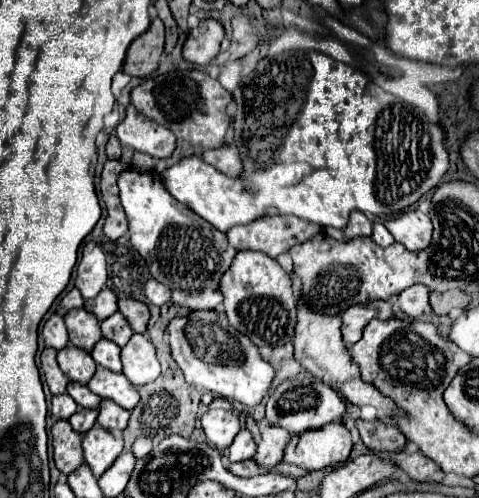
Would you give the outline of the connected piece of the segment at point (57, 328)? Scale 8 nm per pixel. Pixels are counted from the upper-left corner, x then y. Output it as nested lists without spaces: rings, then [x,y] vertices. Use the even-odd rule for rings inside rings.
[[[53,314],[53,316],[45,322],[45,326],[43,326],[41,334],[43,334],[45,344],[47,344],[47,346],[51,346],[51,348],[61,350],[63,346],[67,346],[67,344],[69,344],[65,322],[63,322],[63,318],[61,318],[61,316],[57,316],[57,314]]]

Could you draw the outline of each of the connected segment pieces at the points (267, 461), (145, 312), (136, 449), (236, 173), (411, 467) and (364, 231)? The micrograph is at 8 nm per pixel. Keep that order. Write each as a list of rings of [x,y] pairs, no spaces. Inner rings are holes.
[[[261,422],[259,428],[261,428],[263,440],[257,446],[255,460],[267,468],[273,468],[283,460],[283,450],[291,440],[291,434],[285,428],[275,428],[273,424],[267,424],[267,422]]]
[[[123,298],[119,300],[119,312],[127,318],[129,326],[133,328],[133,332],[145,332],[147,322],[149,322],[149,308],[143,302],[137,302],[133,298]]]
[[[141,436],[133,442],[133,454],[135,458],[141,458],[141,456],[147,456],[151,452],[151,438],[149,436]]]
[[[233,144],[223,146],[223,148],[215,148],[215,150],[207,150],[203,154],[203,160],[207,160],[209,164],[213,164],[219,172],[223,172],[227,176],[233,176],[233,178],[241,176],[243,164],[239,160],[239,150]]]
[[[395,452],[391,456],[391,460],[409,474],[411,480],[417,480],[417,482],[441,482],[443,480],[443,472],[441,468],[429,460],[427,456],[423,456],[421,452],[417,454],[407,454],[407,452]]]
[[[351,212],[349,224],[343,228],[345,238],[357,238],[357,236],[371,236],[371,220],[363,212]]]

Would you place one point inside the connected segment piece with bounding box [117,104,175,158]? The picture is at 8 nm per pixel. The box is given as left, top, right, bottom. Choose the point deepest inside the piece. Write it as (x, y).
(136, 131)

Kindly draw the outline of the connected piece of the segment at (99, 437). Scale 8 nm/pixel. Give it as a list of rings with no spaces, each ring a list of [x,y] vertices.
[[[95,424],[89,432],[83,434],[83,458],[97,478],[115,462],[115,458],[121,452],[123,452],[123,438],[113,436],[99,424]]]

